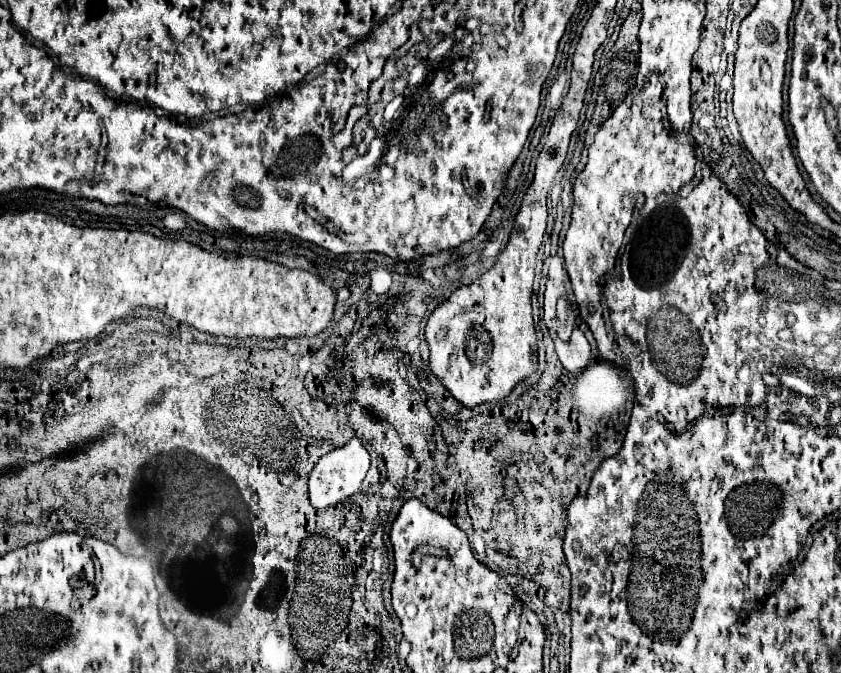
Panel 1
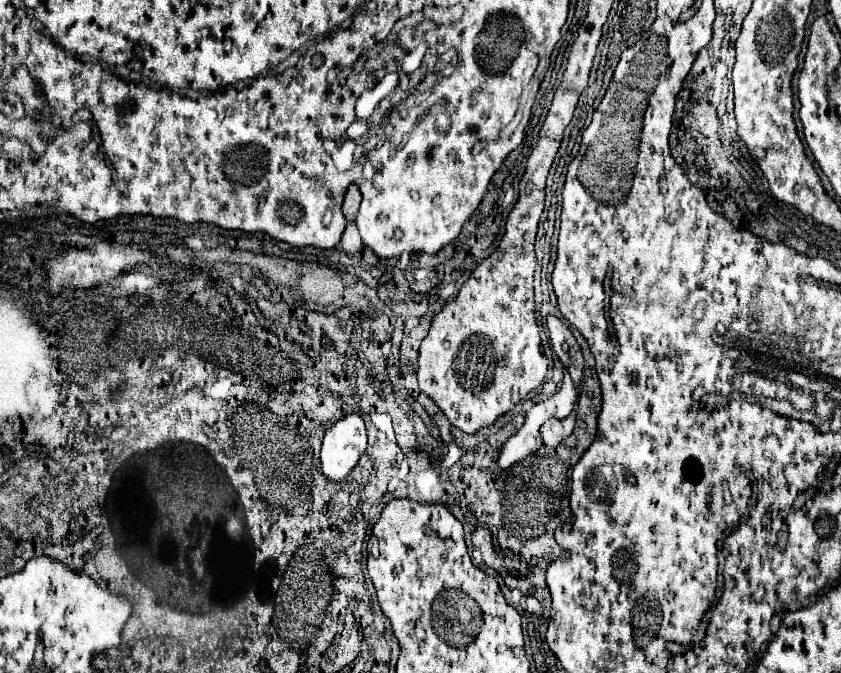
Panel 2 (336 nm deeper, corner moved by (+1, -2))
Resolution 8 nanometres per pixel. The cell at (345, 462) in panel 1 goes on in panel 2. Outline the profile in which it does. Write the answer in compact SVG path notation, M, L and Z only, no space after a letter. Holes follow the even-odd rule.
M346 415L332 425L322 441L322 473L328 481L344 481L366 451L366 427L360 415Z

